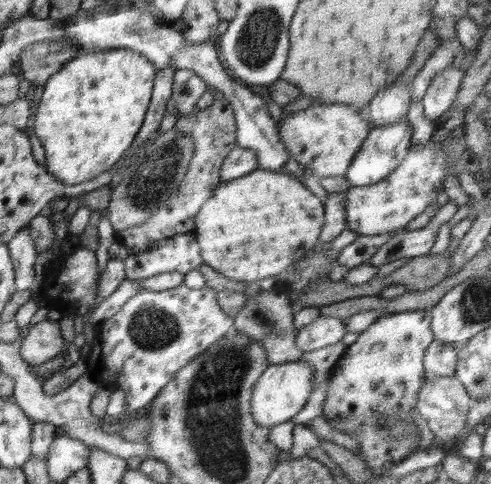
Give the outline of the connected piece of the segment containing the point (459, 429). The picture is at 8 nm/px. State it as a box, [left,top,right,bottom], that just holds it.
[415,376,473,452]

